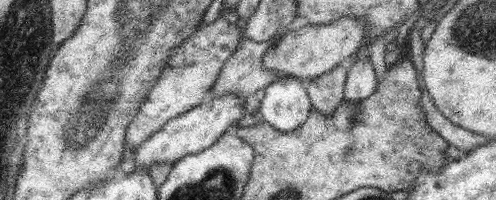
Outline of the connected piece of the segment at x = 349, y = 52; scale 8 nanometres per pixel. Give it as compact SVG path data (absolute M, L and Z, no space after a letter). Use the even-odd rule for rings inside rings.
M342 16L329 24L310 24L287 30L263 57L263 68L276 72L278 78L294 76L303 82L321 76L339 64L347 64L365 40L366 24L356 16Z

